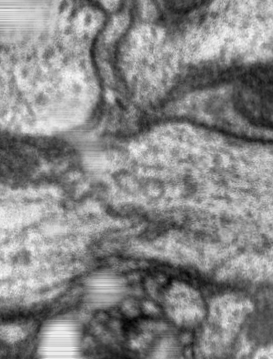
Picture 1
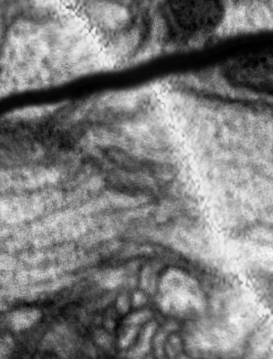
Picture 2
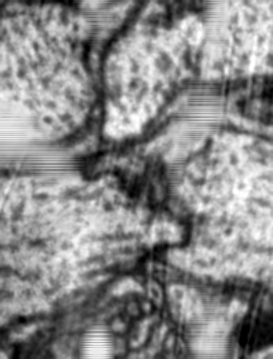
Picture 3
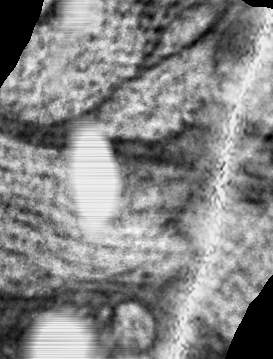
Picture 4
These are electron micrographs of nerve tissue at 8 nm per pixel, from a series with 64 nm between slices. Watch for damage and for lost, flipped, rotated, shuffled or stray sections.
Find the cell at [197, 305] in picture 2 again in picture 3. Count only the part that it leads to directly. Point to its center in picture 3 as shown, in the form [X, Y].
[185, 304]

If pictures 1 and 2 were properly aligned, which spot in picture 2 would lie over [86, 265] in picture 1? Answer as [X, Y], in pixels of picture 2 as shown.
[88, 253]

